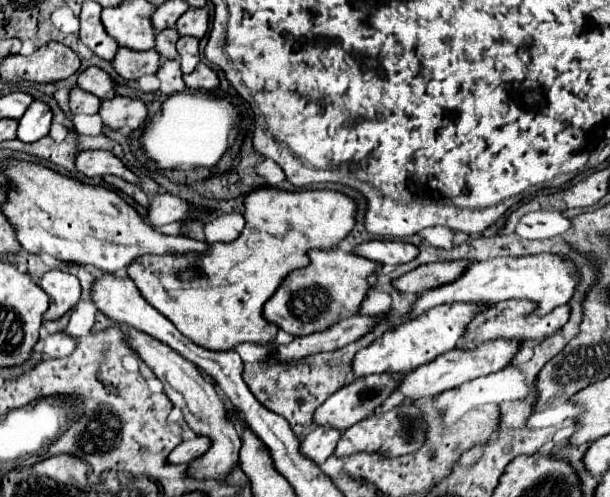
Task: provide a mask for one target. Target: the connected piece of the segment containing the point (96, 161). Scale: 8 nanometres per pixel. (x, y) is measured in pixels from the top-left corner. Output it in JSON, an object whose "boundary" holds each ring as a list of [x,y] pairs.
{"boundary":[[[80,151],[76,155],[76,171],[86,177],[116,175],[128,183],[138,183],[138,177],[110,151]]]}

